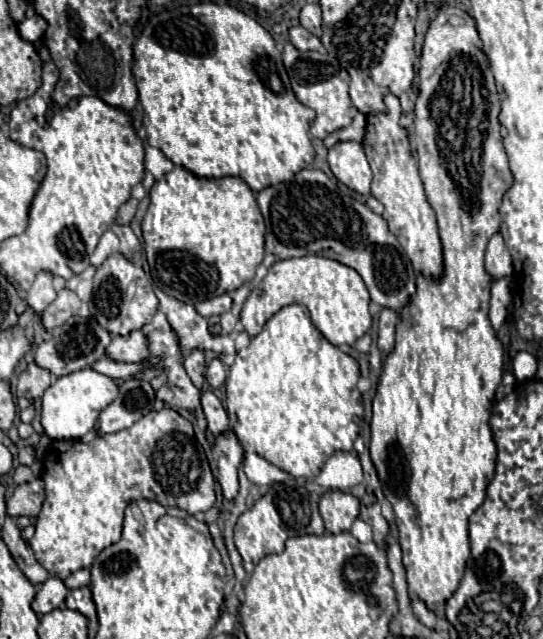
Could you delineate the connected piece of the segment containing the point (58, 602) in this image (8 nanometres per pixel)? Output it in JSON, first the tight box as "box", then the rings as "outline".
{"box":[33,577,69,615],"outline":[[[49,577],[39,589],[37,589],[37,595],[35,595],[35,601],[33,601],[33,611],[37,615],[45,615],[57,607],[63,605],[65,597],[67,597],[69,589],[65,587],[65,583],[57,577]]]}

